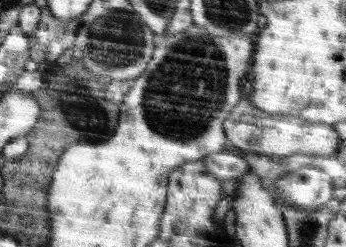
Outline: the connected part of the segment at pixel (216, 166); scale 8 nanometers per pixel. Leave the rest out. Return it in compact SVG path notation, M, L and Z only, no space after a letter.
M224 149L219 153L208 154L201 160L213 175L216 175L220 181L224 181L232 180L234 176L240 178L242 174L250 171L248 161L242 156L244 156L244 153L238 151L238 149L234 149L234 151Z

